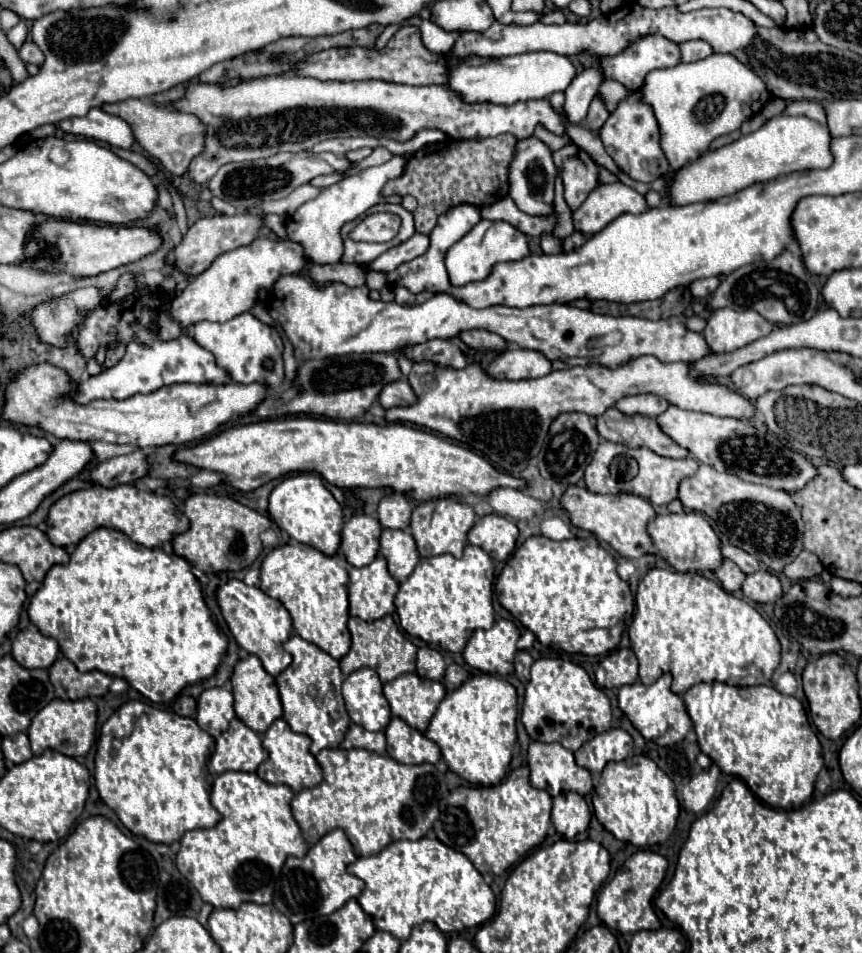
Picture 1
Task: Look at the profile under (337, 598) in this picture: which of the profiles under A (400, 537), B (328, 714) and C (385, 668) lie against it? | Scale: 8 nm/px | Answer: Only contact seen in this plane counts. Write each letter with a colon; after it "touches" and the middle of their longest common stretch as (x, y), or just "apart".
A: apart
B: touches (316, 645)
C: touches (350, 638)

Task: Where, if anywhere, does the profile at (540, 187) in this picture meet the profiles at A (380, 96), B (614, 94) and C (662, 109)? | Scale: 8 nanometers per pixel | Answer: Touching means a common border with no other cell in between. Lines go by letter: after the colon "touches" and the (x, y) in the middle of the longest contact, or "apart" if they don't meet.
A: touches (526, 139)
B: apart
C: apart

